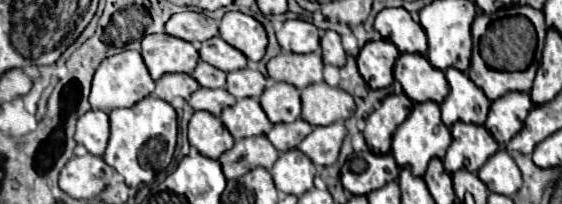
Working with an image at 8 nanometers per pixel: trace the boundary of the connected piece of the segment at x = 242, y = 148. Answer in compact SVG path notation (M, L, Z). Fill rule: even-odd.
M252 136L238 140L230 150L226 150L218 160L228 180L244 176L252 168L266 168L270 170L272 164L278 160L278 150L270 144L266 136Z

